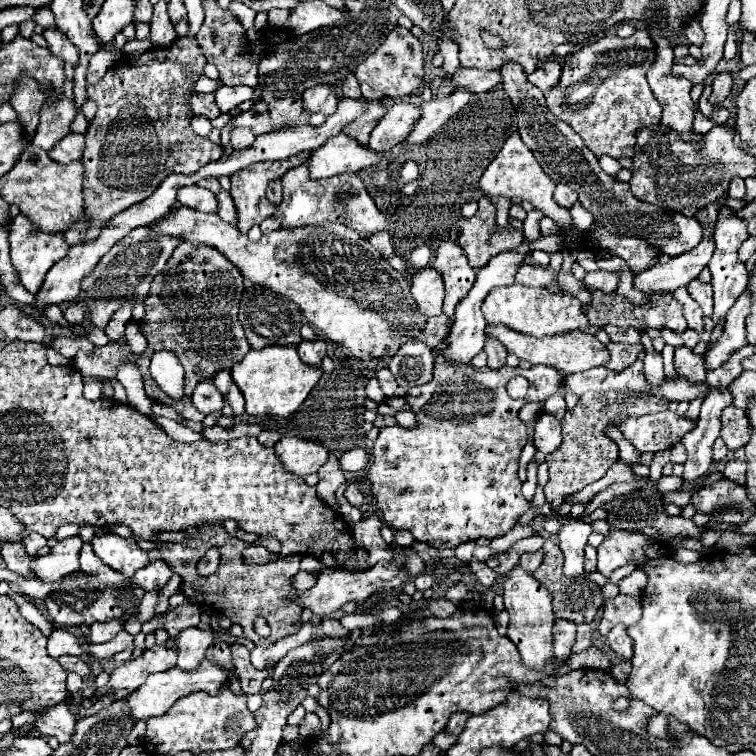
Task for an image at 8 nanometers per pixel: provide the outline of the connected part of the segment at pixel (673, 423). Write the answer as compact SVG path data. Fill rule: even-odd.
M658 412L656 416L632 416L620 422L620 430L640 452L660 452L682 440L696 424L674 412Z

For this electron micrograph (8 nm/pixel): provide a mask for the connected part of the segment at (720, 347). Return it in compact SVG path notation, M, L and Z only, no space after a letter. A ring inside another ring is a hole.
M746 288L740 298L736 300L736 304L728 310L726 316L726 326L722 336L712 344L706 360L706 368L718 368L722 366L728 356L732 352L736 352L738 348L746 346L746 328L744 328L744 320L750 312L750 300L752 300L752 292Z

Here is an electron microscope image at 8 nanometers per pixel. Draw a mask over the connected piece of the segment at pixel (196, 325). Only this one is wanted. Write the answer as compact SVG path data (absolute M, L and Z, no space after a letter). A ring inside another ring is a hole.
M182 242L170 256L166 268L154 278L148 298L144 302L146 314L138 322L138 326L140 326L140 332L148 340L146 352L134 354L126 342L110 340L106 346L96 348L94 354L86 354L80 350L74 358L74 366L82 376L112 378L112 368L116 368L122 360L126 358L136 360L140 364L140 372L142 372L144 386L146 386L146 396L150 400L172 404L184 418L202 422L206 414L197 411L191 401L196 384L200 380L210 380L218 370L230 370L250 350L242 324L238 320L238 304L240 304L242 292L244 292L244 284L242 284L240 272L216 248L190 246ZM160 340L176 340L176 344L172 344L170 350L176 354L180 364L186 368L184 398L178 402L168 398L160 390L160 386L152 380L150 370L148 370L152 354L164 348L164 342Z

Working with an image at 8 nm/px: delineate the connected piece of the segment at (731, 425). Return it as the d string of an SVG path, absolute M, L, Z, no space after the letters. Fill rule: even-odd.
M728 406L724 410L724 416L720 416L720 422L722 422L720 438L726 442L730 450L736 450L748 442L750 432L748 432L748 416L744 410Z

